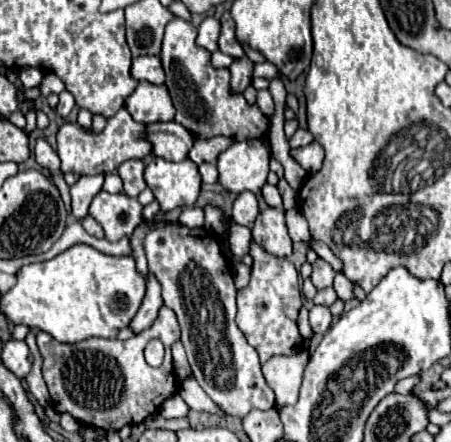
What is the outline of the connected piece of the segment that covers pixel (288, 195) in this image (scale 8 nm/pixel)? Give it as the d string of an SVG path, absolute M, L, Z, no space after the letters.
M284 177L278 181L278 189L280 189L282 199L284 199L284 209L292 209L298 205L298 193L288 185L288 181Z

